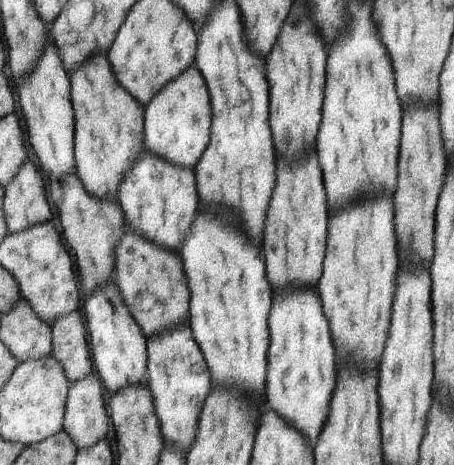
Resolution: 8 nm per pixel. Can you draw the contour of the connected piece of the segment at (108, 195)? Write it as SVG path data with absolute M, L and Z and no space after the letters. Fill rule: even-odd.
M108 53L94 56L69 73L76 115L78 176L95 197L119 202L121 184L146 149L145 106L118 80Z

